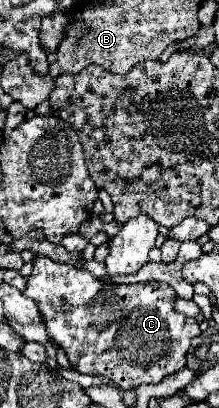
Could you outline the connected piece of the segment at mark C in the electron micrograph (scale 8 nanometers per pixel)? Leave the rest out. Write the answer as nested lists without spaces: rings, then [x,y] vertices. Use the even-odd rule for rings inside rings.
[[[44,255],[34,257],[34,269],[28,277],[24,295],[36,301],[40,315],[46,323],[50,339],[62,347],[74,371],[102,377],[118,385],[120,389],[136,389],[146,383],[160,383],[164,377],[174,375],[186,365],[186,353],[194,337],[200,335],[200,325],[174,309],[176,292],[167,283],[148,281],[136,285],[112,285],[96,279],[92,273],[78,269],[74,265],[56,263]]]

